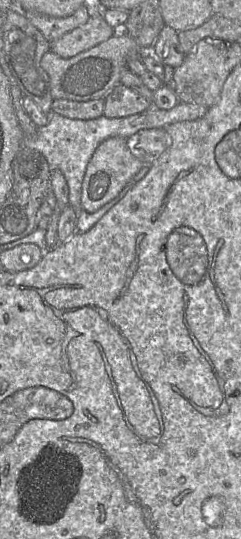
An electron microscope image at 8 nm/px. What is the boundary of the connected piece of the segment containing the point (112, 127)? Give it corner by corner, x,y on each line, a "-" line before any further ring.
178,102
171,109
159,109
151,105
145,111
120,118
107,118
102,115
89,120
70,119
51,111
48,115
47,124
38,127
32,137
25,137
23,135
23,145
40,152
47,160
51,171
61,171
69,188
69,205
77,211
78,215
82,209
80,201
86,167
101,142
110,137
122,137
126,139
143,129
162,128
176,122
196,120
201,118
206,111
207,107
181,102

